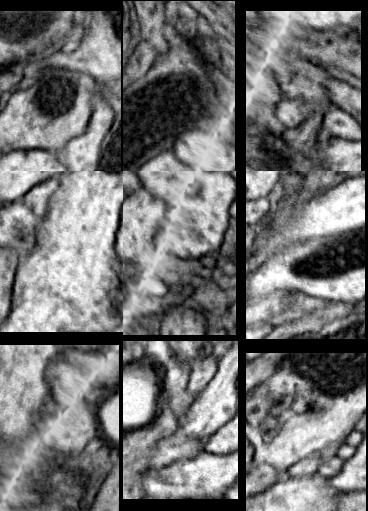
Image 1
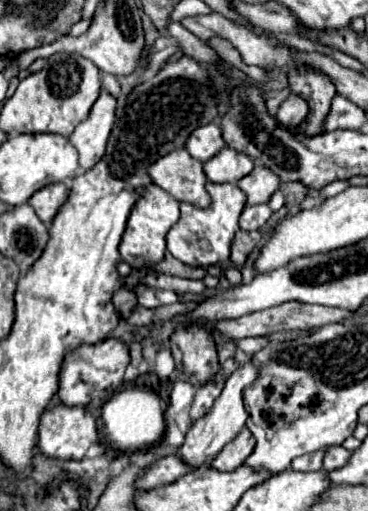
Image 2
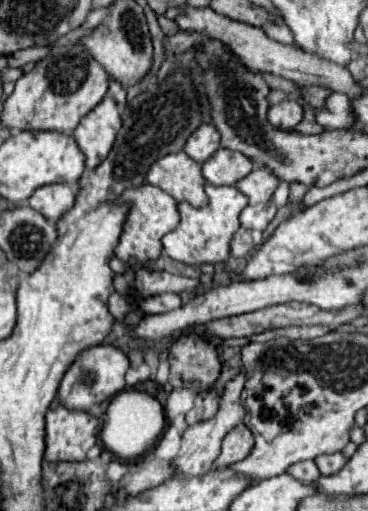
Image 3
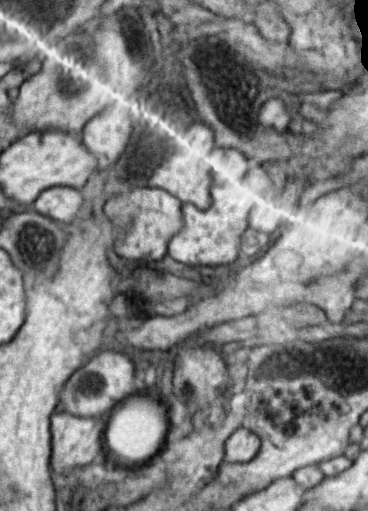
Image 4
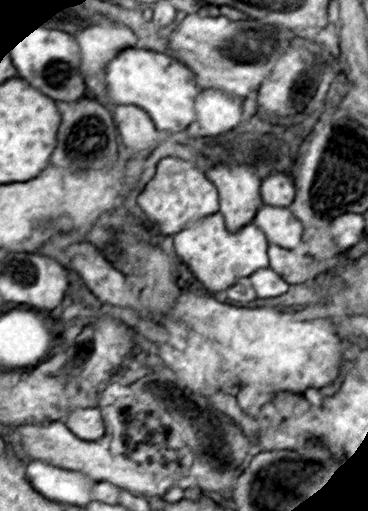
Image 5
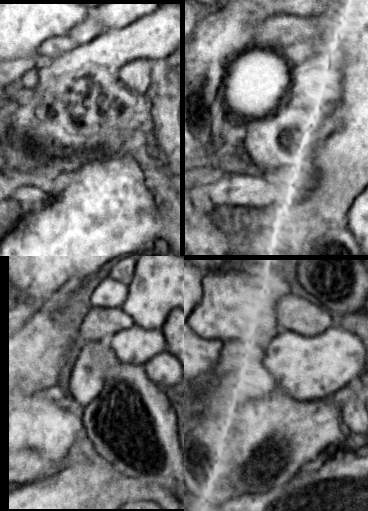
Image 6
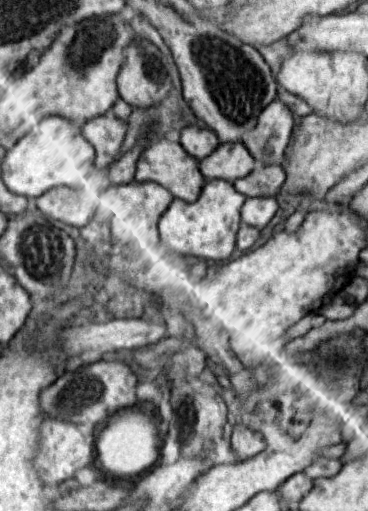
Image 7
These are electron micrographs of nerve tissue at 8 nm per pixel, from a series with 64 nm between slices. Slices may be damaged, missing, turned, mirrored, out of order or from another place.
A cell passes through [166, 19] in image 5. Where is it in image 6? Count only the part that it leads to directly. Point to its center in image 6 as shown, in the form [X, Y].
[357, 421]

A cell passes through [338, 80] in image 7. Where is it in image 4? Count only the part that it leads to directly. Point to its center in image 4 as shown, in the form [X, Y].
[324, 45]

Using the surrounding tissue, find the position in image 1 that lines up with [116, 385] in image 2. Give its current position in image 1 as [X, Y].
[112, 385]

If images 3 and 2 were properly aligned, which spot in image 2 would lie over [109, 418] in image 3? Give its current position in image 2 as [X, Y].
[108, 418]

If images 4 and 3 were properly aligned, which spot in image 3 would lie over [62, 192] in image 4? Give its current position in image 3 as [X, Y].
[57, 189]

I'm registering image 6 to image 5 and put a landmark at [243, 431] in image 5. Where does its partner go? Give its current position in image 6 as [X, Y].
[18, 172]

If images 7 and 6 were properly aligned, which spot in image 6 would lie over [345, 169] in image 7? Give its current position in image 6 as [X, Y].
[20, 329]

